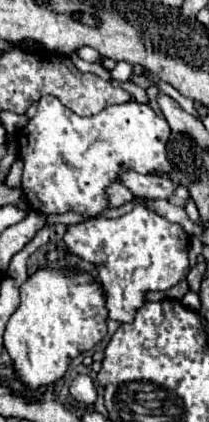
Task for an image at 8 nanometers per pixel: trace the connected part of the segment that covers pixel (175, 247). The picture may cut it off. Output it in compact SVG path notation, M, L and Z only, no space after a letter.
M135 207L115 219L91 217L81 223L67 225L63 241L71 253L97 267L107 293L109 317L119 323L133 321L137 309L145 303L147 291L165 291L189 273L187 233L181 225L169 223L147 207Z

